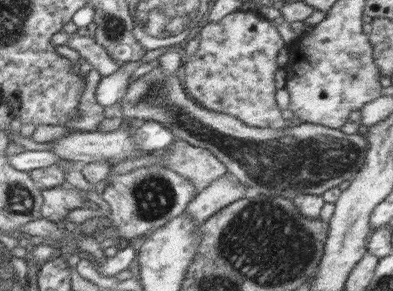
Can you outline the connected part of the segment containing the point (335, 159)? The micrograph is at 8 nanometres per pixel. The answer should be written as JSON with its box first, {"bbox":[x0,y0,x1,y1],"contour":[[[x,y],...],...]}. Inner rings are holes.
{"bbox":[120,66,368,199],"contour":[[[161,66],[131,84],[120,104],[123,120],[142,118],[164,124],[175,139],[208,150],[225,164],[228,174],[266,196],[287,199],[294,199],[298,194],[320,196],[344,180],[352,180],[364,165],[368,148],[362,136],[344,134],[340,129],[320,124],[260,128],[228,113],[207,109],[188,94],[178,74],[167,74]]]}

